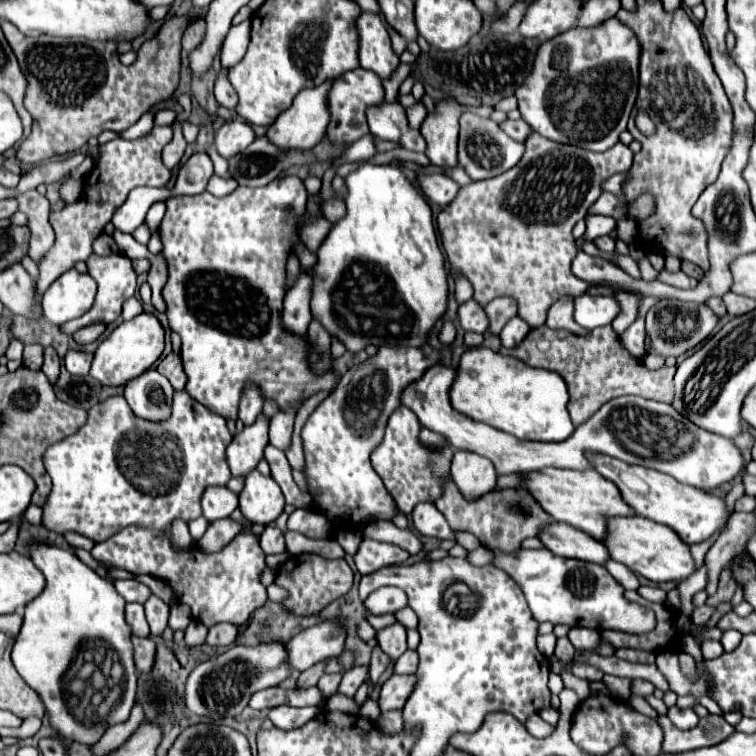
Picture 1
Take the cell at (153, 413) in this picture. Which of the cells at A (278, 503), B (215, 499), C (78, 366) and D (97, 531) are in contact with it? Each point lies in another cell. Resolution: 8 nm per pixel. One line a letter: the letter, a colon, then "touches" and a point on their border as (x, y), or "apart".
A: apart
B: apart
C: apart
D: touches (157, 421)

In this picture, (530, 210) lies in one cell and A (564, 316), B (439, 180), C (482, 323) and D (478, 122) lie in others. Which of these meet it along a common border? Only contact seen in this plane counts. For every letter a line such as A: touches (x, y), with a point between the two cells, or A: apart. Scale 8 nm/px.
A: touches (553, 302)
B: touches (453, 198)
C: touches (478, 302)
D: touches (505, 170)

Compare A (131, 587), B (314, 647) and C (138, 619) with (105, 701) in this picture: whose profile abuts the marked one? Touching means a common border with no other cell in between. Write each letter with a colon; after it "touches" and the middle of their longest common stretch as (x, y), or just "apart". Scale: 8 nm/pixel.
A: touches (118, 592)
B: apart
C: touches (126, 619)

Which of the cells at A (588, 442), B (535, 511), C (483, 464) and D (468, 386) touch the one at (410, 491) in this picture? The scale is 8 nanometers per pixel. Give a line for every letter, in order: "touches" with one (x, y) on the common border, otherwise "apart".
A: touches (413, 413)
B: touches (443, 490)
C: touches (450, 463)
D: apart

